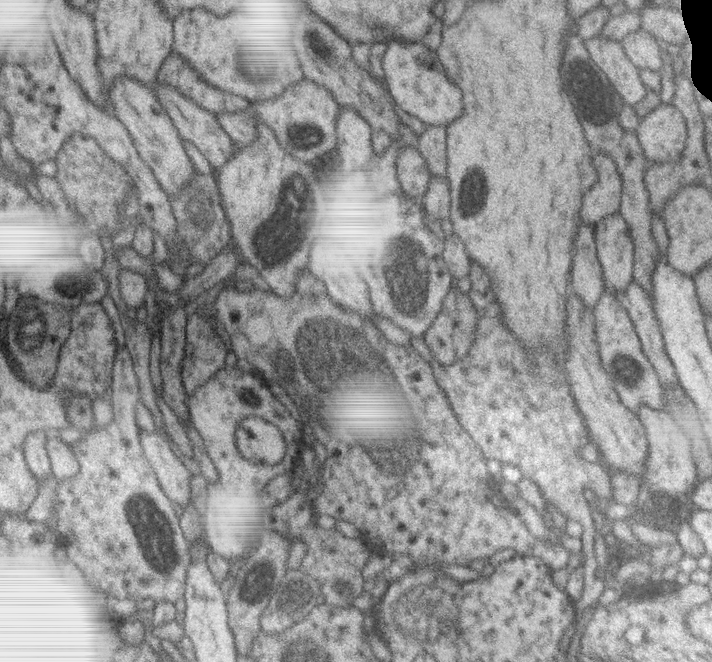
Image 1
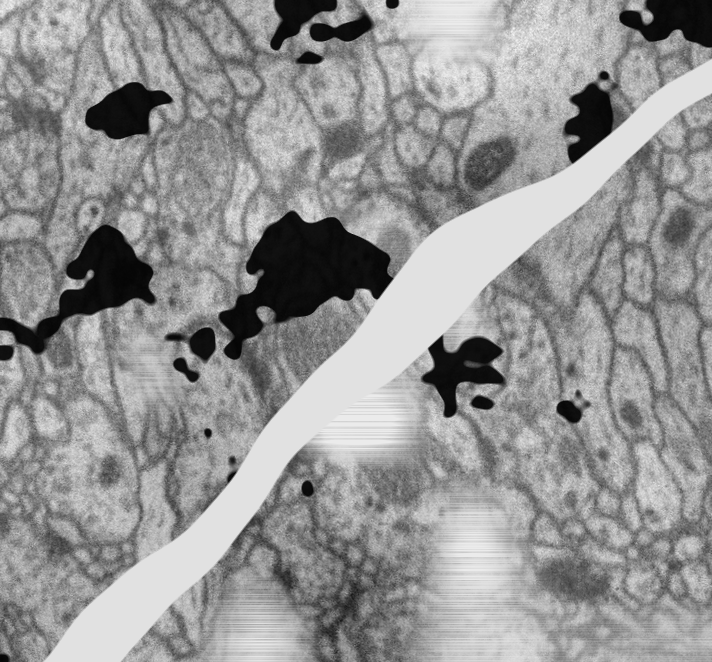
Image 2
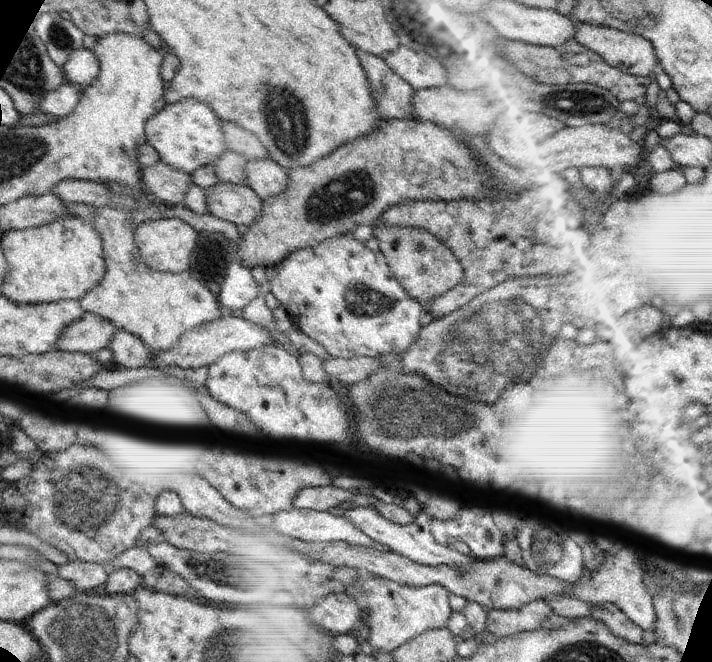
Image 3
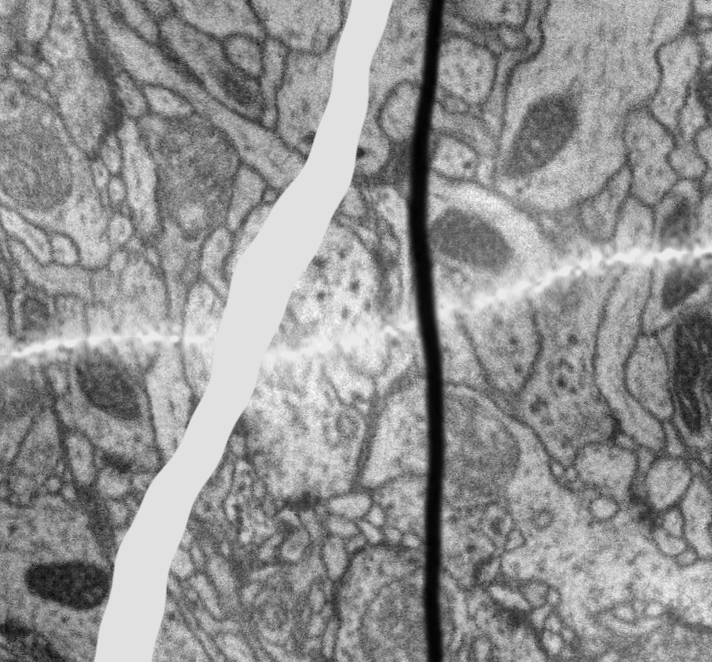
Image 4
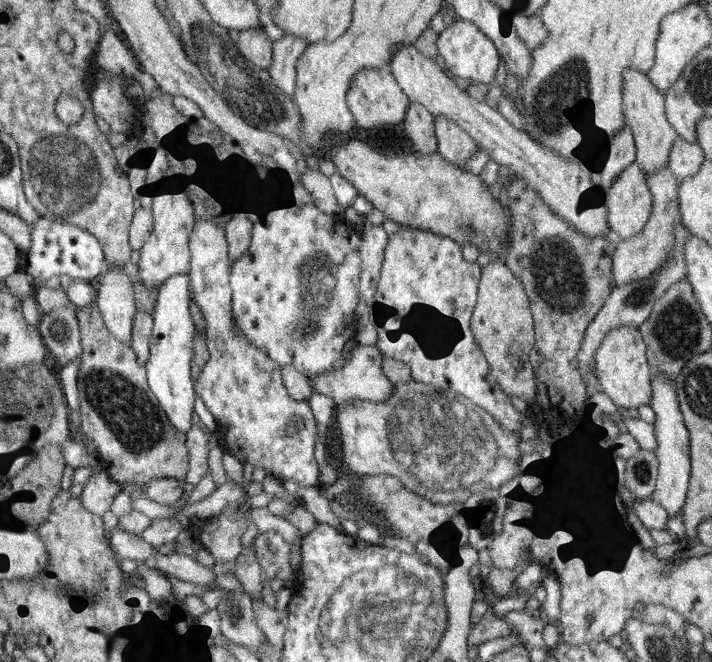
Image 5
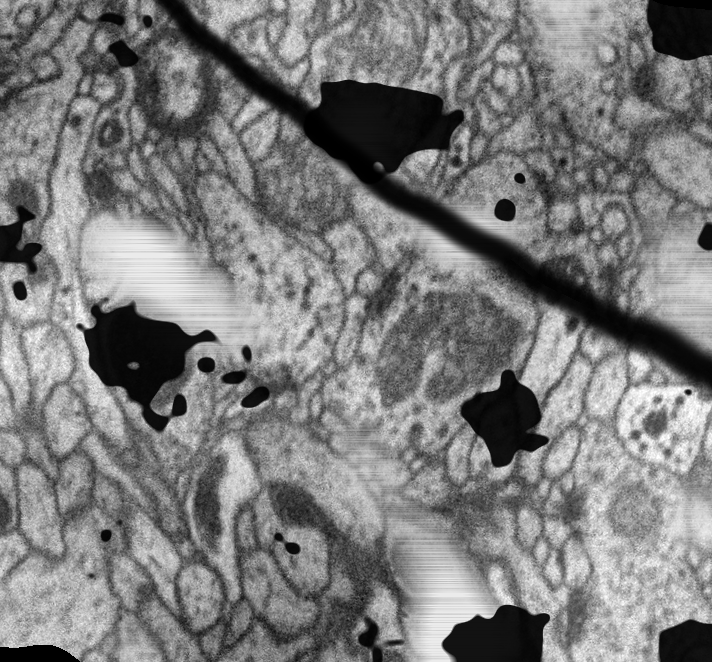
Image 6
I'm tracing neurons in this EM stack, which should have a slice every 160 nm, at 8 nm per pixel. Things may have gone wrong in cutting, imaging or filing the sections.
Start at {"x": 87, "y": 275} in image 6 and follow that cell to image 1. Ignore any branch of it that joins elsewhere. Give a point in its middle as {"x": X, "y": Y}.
{"x": 638, "y": 383}

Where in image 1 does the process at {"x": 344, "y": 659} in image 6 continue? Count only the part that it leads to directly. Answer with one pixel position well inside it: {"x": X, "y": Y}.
{"x": 232, "y": 52}

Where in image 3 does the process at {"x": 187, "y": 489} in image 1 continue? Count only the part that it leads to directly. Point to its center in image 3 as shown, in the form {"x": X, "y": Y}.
{"x": 311, "y": 525}

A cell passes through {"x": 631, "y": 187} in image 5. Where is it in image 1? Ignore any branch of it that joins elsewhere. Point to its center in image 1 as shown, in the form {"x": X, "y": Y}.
{"x": 615, "y": 250}

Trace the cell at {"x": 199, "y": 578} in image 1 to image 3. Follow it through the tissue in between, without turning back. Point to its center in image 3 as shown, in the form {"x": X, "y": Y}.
{"x": 415, "y": 541}

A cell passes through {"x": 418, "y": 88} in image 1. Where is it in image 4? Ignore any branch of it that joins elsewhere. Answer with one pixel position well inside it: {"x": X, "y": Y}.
{"x": 463, "y": 68}

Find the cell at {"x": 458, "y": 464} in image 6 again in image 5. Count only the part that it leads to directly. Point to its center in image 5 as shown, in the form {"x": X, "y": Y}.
{"x": 239, "y": 231}

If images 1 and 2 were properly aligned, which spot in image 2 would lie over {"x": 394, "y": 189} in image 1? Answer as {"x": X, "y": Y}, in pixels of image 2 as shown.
{"x": 393, "y": 174}

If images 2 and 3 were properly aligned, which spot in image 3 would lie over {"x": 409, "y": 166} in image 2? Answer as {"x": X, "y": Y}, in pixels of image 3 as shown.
{"x": 269, "y": 223}

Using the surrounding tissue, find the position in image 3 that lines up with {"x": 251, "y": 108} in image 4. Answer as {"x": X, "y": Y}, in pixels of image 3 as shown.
{"x": 117, "y": 345}

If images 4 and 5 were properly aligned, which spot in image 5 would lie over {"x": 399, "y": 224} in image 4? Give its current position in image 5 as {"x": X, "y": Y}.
{"x": 359, "y": 214}

